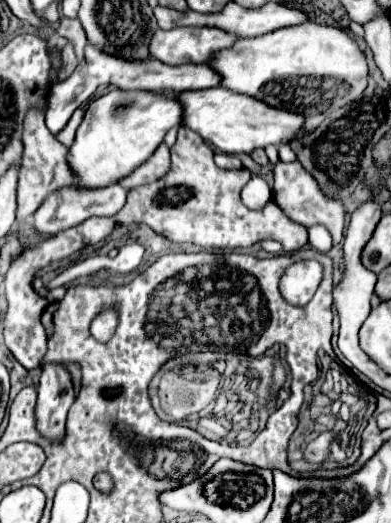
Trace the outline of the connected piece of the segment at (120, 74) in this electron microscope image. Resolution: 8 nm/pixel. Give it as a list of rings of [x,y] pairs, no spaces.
[[[85,45],[85,59],[77,65],[75,73],[67,83],[55,83],[49,91],[49,109],[47,109],[47,127],[51,133],[59,133],[67,121],[71,119],[73,111],[81,107],[99,85],[115,85],[117,89],[131,91],[131,89],[149,89],[149,91],[169,91],[169,93],[181,93],[181,91],[197,91],[197,89],[209,89],[219,85],[219,75],[211,71],[209,65],[201,63],[189,63],[189,65],[165,65],[157,59],[145,59],[145,61],[127,61],[119,59],[115,55],[99,51],[95,45]]]

